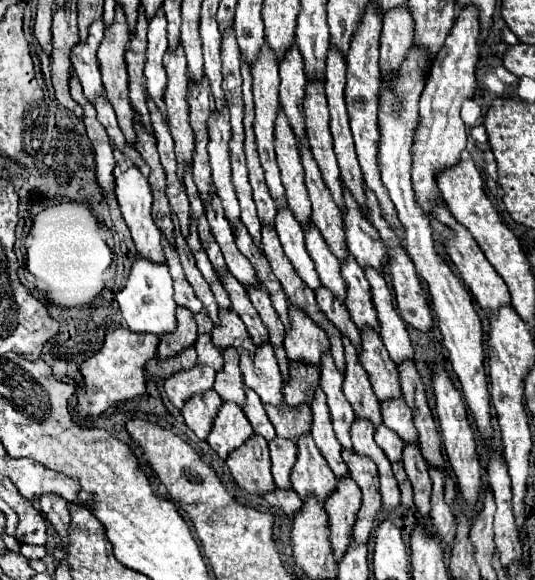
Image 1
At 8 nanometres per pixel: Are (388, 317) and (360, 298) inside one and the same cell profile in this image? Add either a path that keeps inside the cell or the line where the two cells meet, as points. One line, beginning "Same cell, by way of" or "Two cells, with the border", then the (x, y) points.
Two cells, with the border (364, 269), (365, 276), (367, 277), (367, 280), (370, 284), (370, 293), (373, 297), (374, 309), (377, 311), (378, 321), (381, 323), (380, 334)

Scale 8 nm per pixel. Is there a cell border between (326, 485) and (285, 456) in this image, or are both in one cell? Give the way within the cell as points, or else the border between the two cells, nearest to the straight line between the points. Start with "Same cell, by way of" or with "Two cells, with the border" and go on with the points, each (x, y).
Two cells, with the border (291, 488), (292, 478), (290, 477), (290, 473), (293, 471), (293, 466), (297, 459), (296, 443)

